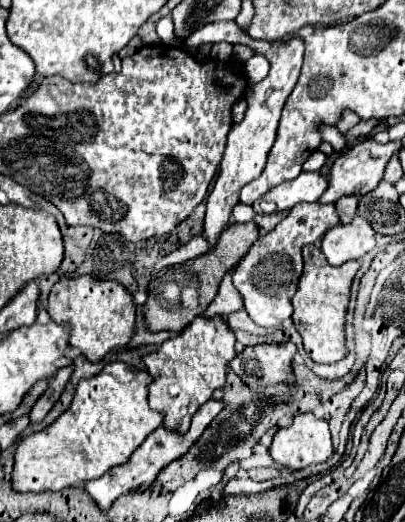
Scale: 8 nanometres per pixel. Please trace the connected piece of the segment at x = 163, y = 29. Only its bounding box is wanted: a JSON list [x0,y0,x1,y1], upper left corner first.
[157,16,181,46]

